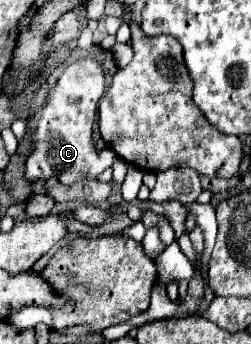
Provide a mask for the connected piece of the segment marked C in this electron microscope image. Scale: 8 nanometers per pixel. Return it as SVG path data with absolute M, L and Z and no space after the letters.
M80 59L64 69L38 121L38 129L34 135L34 151L26 161L26 177L30 181L60 177L64 185L72 185L74 181L84 177L96 179L104 169L112 167L114 151L104 149L98 153L92 143L92 125L96 121L98 101L104 91L104 69L96 59Z

